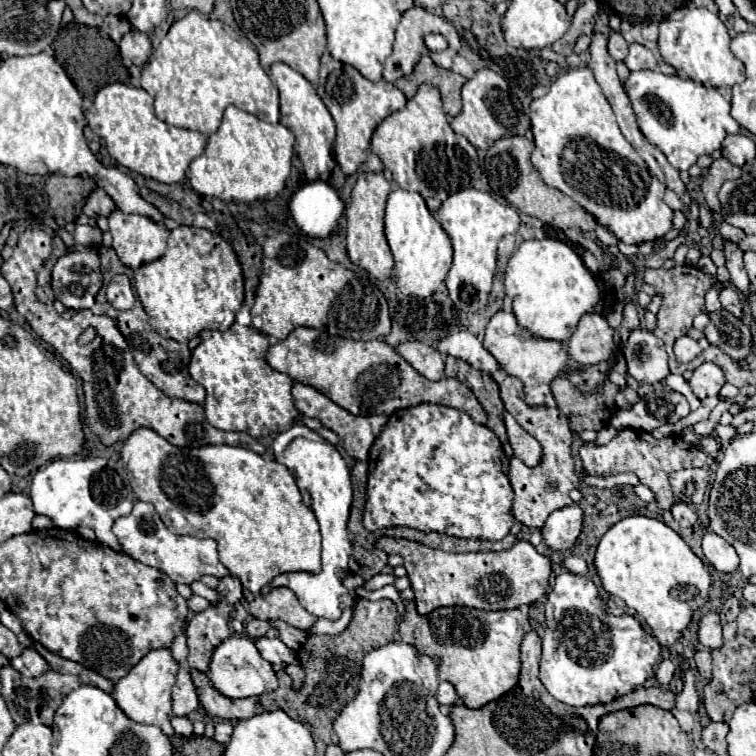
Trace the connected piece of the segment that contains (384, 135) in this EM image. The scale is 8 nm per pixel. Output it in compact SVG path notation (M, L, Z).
M428 84L418 88L418 94L408 100L404 110L392 112L380 122L378 132L372 136L372 152L392 172L400 188L414 190L426 200L432 214L436 214L452 192L460 190L462 178L466 178L466 186L472 186L472 180L480 176L476 148L450 128L448 116L442 110L440 92Z

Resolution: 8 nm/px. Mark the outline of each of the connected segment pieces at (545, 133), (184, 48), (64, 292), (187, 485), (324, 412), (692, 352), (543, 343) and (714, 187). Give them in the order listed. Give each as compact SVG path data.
M588 66L564 70L552 82L548 94L532 100L530 120L532 120L534 142L536 142L532 164L546 186L556 188L566 196L570 196L584 210L588 210L598 224L606 226L624 244L638 246L646 240L662 238L668 230L672 230L672 210L662 200L666 186L656 176L650 174L648 166L640 160L640 156L634 152L630 142L622 136L616 118L612 114L612 108Z
M190 10L184 18L176 20L168 34L162 38L160 46L154 50L152 58L142 66L142 88L154 98L156 116L176 128L198 130L210 136L218 130L222 114L228 104L238 106L244 112L256 114L260 120L276 124L280 118L278 110L278 88L268 78L266 70L258 62L258 52L246 36L234 32L228 24L220 20L210 20L198 10Z
M70 250L52 268L52 290L66 308L84 308L84 296L96 296L102 286L96 250Z
M140 428L136 432L132 432L128 436L128 440L124 442L122 446L122 460L126 462L126 472L128 474L128 482L132 492L138 500L142 502L150 502L154 504L156 512L160 514L162 522L168 526L168 530L172 530L174 534L178 535L190 535L198 536L198 538L214 538L218 542L218 554L220 554L220 562L232 572L232 576L236 576L242 586L246 590L250 590L252 594L260 594L266 586L270 586L272 578L278 576L278 574L284 574L284 572L300 572L300 570L306 570L306 572L320 572L320 530L318 530L318 522L312 514L310 508L304 506L302 502L302 496L300 496L300 490L290 474L290 470L282 464L278 464L276 460L266 460L262 456L258 456L256 452L252 450L246 450L246 448L236 448L236 446L202 446L202 448L180 448L180 446L174 446L170 444L168 440L164 440L162 436L158 436L154 430L150 428Z
M294 384L292 386L292 396L296 400L296 408L300 414L308 416L308 418L316 418L320 420L326 428L330 428L332 432L336 432L342 440L342 446L346 450L348 456L356 458L356 460L366 460L368 458L368 450L374 444L376 436L382 432L382 428L386 426L386 416L354 416L350 412L346 412L344 408L340 408L338 404L334 404L330 398L326 398L322 392L314 390L312 386L306 384Z
M690 336L678 338L674 342L674 354L676 354L678 362L690 362L690 360L694 360L704 348L706 348L706 340L692 340Z
M500 310L496 312L486 326L484 348L500 362L502 370L510 376L516 376L524 382L526 404L530 406L556 406L550 390L550 382L560 374L572 374L576 364L568 358L568 350L564 344L554 340L536 340L524 328L518 326L512 312Z
M718 158L712 162L712 166L708 168L704 180L702 180L702 194L708 202L708 206L716 212L720 210L720 202L718 202L718 190L720 186L730 180L730 178L740 178L740 168L732 166L726 158Z

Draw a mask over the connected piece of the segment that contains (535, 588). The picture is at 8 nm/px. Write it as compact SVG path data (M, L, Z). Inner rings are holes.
M378 538L374 544L386 554L398 554L404 558L404 568L408 572L416 610L420 614L430 614L436 608L465 606L478 610L510 610L534 604L548 590L550 560L536 552L530 542L516 542L510 550L502 552L466 552L448 554L444 550L434 550L418 542L402 538Z

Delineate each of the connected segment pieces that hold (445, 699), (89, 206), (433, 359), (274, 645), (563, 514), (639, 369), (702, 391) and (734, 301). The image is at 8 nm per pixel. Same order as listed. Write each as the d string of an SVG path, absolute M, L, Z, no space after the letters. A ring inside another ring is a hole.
M440 682L438 690L436 690L436 698L444 706L454 706L458 702L458 694L450 682Z
M96 188L96 190L88 196L82 212L84 212L88 218L96 218L96 216L108 216L114 208L116 208L116 204L112 202L112 198L108 198L108 194L106 194L102 188Z
M404 342L396 346L396 352L424 378L428 380L444 378L444 360L436 348L422 342Z
M260 638L256 640L256 648L262 654L264 660L268 660L270 664L278 664L278 666L288 666L288 664L300 664L300 658L294 650L290 650L280 638Z
M578 504L564 506L548 516L542 526L542 538L556 552L570 550L582 528L582 508Z
M632 330L624 346L624 358L628 362L628 374L638 382L654 384L670 374L664 344L648 330Z
M704 362L702 366L694 370L694 376L690 378L690 388L700 400L704 400L708 396L718 396L724 382L726 378L724 378L722 368L718 368L712 362Z
M726 288L726 293L721 295L721 304L726 307L730 314L734 314L738 320L744 316L742 294L736 288Z

